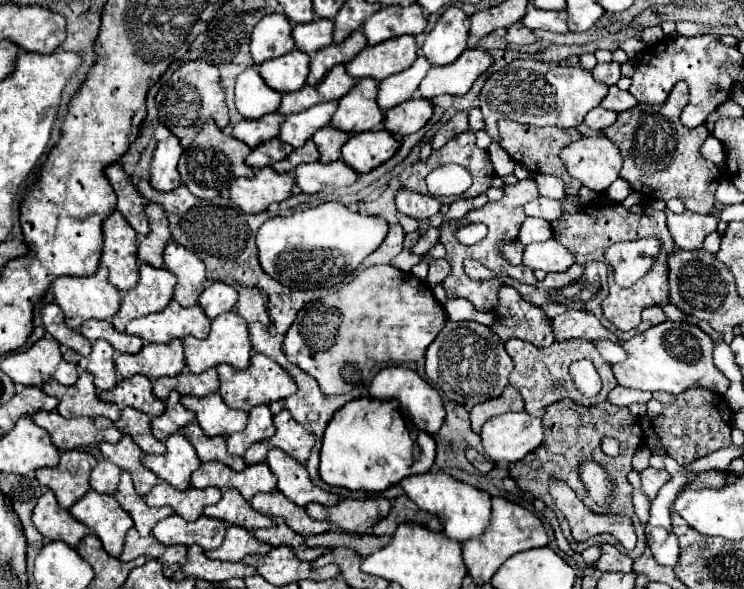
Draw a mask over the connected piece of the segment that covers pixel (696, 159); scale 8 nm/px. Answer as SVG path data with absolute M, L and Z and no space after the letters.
M678 83L674 87L674 91L670 93L668 101L662 107L648 107L648 105L636 105L630 111L622 111L618 113L618 119L614 125L610 125L604 135L620 149L622 157L624 157L624 167L620 171L620 177L626 179L630 183L630 187L650 199L682 199L686 209L690 211L698 211L698 213L710 213L714 209L714 191L718 187L720 181L720 171L714 163L702 159L700 155L700 145L706 141L706 137L710 135L706 125L688 129L680 123L680 113L684 109L684 105L688 103L688 85L686 83Z

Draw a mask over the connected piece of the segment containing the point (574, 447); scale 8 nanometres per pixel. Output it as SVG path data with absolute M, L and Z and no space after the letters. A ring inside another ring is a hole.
M562 399L562 401L554 403L554 405L550 405L550 409L546 409L546 413L542 417L542 423L544 423L544 441L542 441L542 445L538 449L534 449L532 453L528 453L522 461L510 463L508 465L510 477L516 481L516 485L520 489L526 489L528 493L532 493L534 497L542 499L546 505L550 505L556 511L556 517L560 519L562 531L564 531L570 547L574 551L578 551L578 553L582 553L590 545L601 543L601 541L596 541L596 539L588 539L588 541L582 541L582 543L574 541L574 537L570 533L570 527L568 527L568 521L554 507L552 497L548 493L548 483L550 483L552 477L564 479L578 493L578 497L582 497L582 501L595 513L624 513L624 515L628 515L632 519L635 528L637 543L632 551L624 549L622 553L628 555L628 557L632 557L632 559L638 559L644 553L644 549L646 549L645 525L640 522L634 512L633 488L628 483L627 475L632 471L632 465L630 465L632 455L636 453L636 449L644 441L640 419L634 417L628 409L618 409L616 405L610 405L610 401L598 403L598 405L594 405L594 407L588 409L588 407L572 403L570 399ZM604 437L614 437L620 443L620 455L618 457L610 457L610 455L606 455L600 449L600 443L602 443ZM582 461L598 461L598 465L602 465L606 469L606 473L610 473L610 481L614 481L614 491L616 491L614 493L614 501L610 501L610 505L596 505L594 499L590 499L590 495L586 493L586 489L582 489L582 481L578 479L578 469L580 469Z

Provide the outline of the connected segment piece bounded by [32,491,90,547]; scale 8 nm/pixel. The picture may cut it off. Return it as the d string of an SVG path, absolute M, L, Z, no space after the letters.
M46 491L32 513L36 529L52 541L64 541L70 547L76 547L84 535L90 533L86 525L76 521L66 509L62 509L52 491Z

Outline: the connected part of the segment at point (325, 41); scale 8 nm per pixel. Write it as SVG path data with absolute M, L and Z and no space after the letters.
M318 17L306 25L296 25L292 37L300 51L312 55L318 49L328 47L332 43L332 31L334 31L334 21Z

